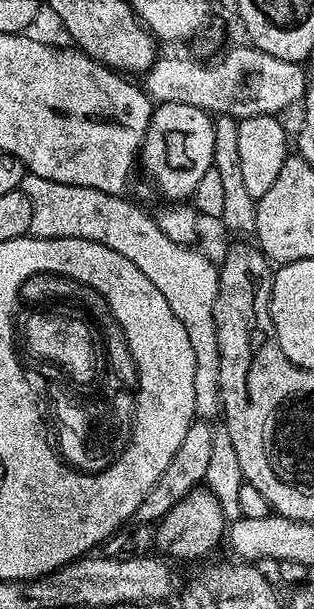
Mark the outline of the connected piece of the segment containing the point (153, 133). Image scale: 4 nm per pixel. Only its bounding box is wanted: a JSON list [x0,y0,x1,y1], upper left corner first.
[139,102,214,202]

